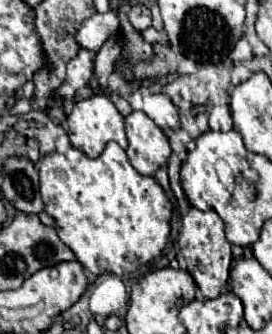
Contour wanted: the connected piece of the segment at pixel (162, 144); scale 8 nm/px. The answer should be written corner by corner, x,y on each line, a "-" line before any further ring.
132,111
126,119
128,137
128,159
140,175
154,175
162,165
166,165
170,151
168,137
162,129
142,111

